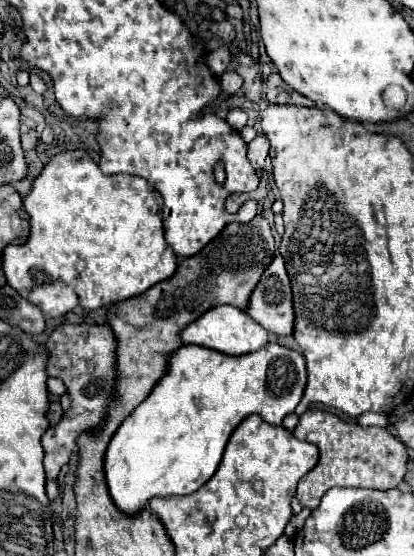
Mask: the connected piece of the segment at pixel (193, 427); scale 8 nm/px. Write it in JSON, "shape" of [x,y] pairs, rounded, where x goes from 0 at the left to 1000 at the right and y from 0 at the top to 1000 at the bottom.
{"shape":[[[647,619],[647,626],[575,644],[541,640],[488,622],[430,626],[430,633],[420,633],[411,644],[411,662],[401,676],[391,676],[367,709],[338,730],[329,730],[319,745],[290,763],[261,799],[261,817],[251,817],[251,853],[271,903],[285,917],[295,917],[295,924],[329,928],[357,910],[367,896],[469,888],[488,871],[512,860],[536,827],[536,813],[560,773],[594,748],[623,745],[638,759],[676,766],[681,752],[710,741],[720,723],[729,719],[734,694],[734,640],[671,619]]]}

